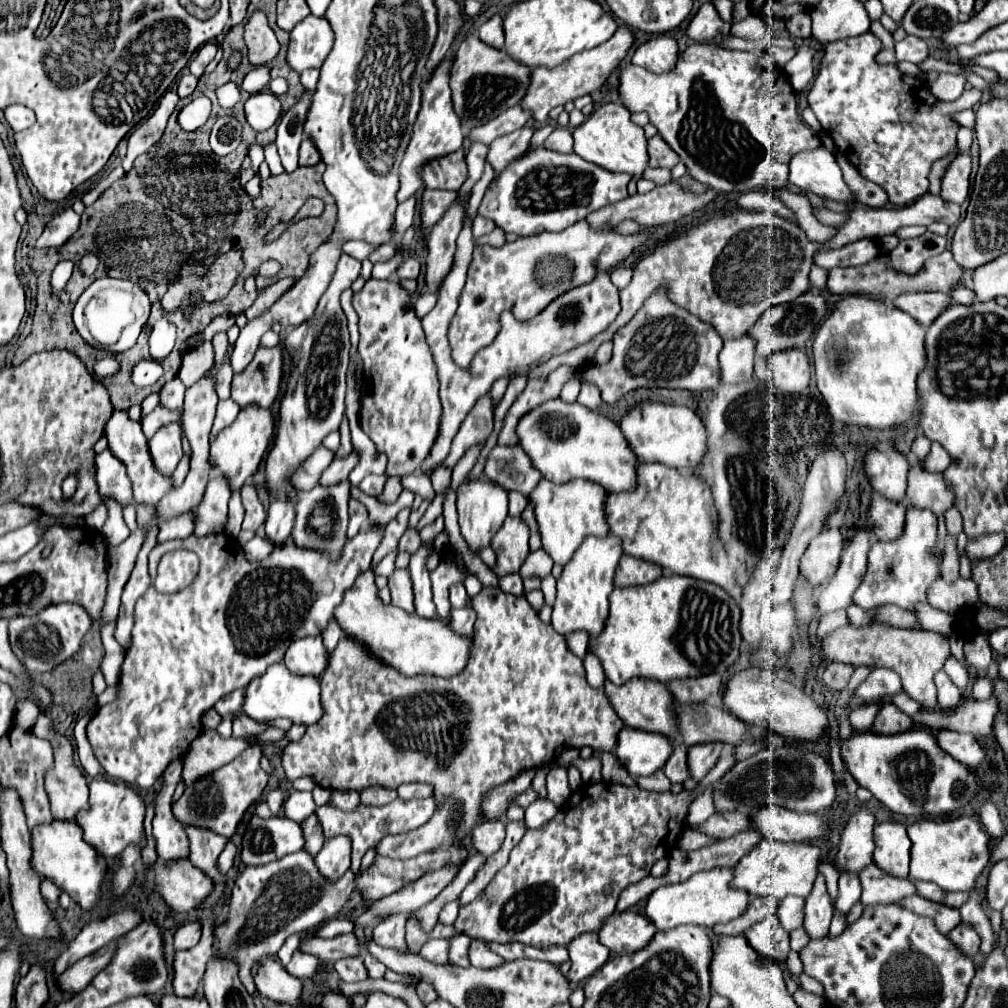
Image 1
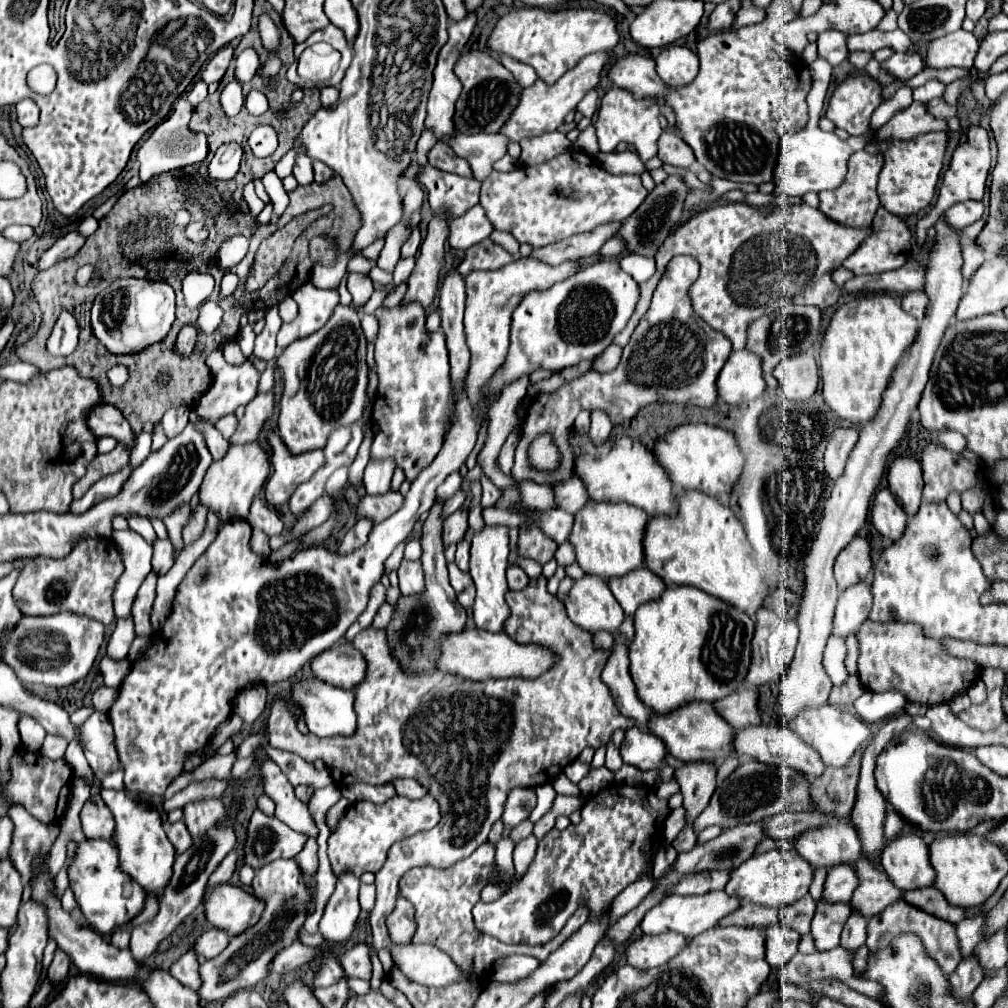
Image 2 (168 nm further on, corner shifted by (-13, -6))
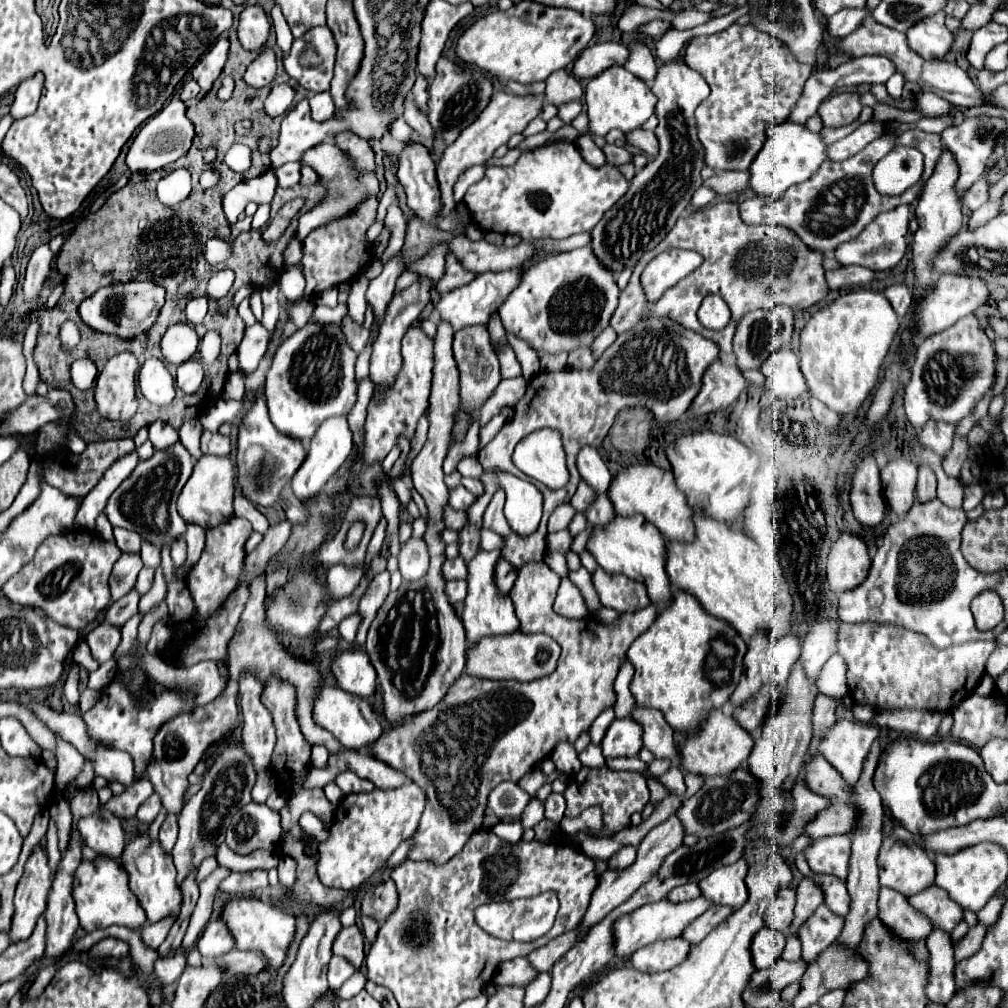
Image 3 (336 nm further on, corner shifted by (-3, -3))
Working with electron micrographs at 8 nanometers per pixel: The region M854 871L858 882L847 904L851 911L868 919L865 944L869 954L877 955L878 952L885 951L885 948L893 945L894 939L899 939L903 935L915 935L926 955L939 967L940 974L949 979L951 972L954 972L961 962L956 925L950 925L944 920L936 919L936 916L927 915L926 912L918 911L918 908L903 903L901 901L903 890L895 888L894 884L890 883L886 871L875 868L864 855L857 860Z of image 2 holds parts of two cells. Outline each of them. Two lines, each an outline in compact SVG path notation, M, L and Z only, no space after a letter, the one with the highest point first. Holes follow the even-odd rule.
M864 855L857 860L854 871L858 882L847 904L857 915L870 919L901 899L903 890L895 888L886 871L875 868Z
M901 899L887 905L882 912L876 916L871 916L867 924L867 940L870 955L877 955L878 952L885 951L893 945L894 939L899 939L903 935L915 935L920 941L926 955L935 961L935 965L939 967L940 974L945 979L949 979L951 972L958 967L961 962L960 948L958 945L958 937L956 937L956 925L947 923L944 920L936 919L936 916L927 915L926 912L918 911L918 908L910 907L907 903L903 903Z

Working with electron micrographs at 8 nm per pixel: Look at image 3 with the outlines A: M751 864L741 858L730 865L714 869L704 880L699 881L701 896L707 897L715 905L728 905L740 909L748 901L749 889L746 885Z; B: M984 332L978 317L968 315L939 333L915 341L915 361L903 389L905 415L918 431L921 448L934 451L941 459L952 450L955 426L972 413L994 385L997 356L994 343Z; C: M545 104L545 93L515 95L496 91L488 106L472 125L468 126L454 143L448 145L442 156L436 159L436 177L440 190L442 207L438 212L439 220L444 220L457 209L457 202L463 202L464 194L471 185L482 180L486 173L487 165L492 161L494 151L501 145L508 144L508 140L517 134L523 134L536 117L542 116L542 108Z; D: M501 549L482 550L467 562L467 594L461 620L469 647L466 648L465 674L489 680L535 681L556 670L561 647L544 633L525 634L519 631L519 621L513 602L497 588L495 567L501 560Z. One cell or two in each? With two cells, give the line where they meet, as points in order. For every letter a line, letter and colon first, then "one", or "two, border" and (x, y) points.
A: one
B: two, border (955, 425), (944, 420), (930, 419), (918, 431)
C: two, border (486, 165), (484, 163), (472, 164), (457, 177), (452, 190), (453, 199), (456, 202)
D: two, border (518, 630), (505, 634), (484, 635), (474, 643), (469, 644)

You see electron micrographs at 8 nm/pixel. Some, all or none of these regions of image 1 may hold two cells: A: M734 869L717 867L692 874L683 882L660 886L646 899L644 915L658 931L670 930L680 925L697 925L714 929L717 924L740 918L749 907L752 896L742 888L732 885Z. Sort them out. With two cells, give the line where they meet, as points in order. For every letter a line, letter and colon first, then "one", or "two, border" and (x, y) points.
A: one

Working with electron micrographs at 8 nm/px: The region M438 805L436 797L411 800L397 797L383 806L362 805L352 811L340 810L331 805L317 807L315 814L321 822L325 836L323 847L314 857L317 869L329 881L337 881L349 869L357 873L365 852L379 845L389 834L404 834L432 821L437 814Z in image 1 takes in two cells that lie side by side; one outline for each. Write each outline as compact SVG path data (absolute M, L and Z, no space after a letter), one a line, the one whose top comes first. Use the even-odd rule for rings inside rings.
M397 797L393 802L383 806L362 805L352 811L344 811L331 805L325 805L317 807L315 814L318 816L319 822L321 822L325 837L338 836L339 834L351 837L350 869L353 873L357 873L361 865L361 858L363 858L365 852L379 845L379 842L389 834L404 834L432 821L437 814L438 805L436 797L411 800L401 800L401 798Z
M325 837L321 850L315 855L317 869L329 881L337 881L351 867L351 837Z

